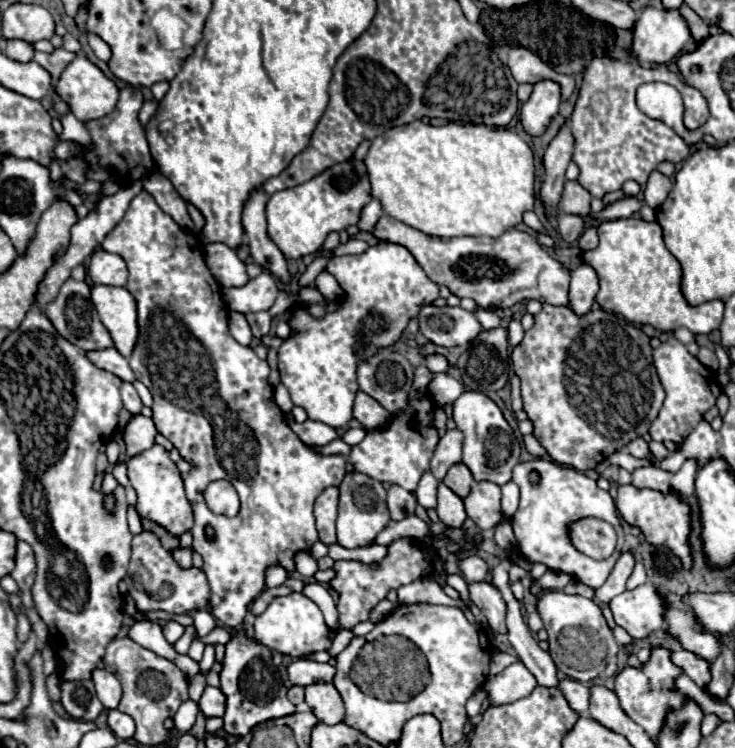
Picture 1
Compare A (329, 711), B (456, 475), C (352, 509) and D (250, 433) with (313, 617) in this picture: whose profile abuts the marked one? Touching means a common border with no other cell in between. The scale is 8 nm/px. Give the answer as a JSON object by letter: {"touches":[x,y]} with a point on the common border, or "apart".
{"A":"apart","B":"apart","C":"apart","D":{"touches":[263,645]}}

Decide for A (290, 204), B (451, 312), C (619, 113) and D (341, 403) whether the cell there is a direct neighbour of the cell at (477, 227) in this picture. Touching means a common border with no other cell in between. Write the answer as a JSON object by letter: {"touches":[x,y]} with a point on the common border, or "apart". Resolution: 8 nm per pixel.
{"A":{"touches":[368,178]},"B":"apart","C":"apart","D":"apart"}

